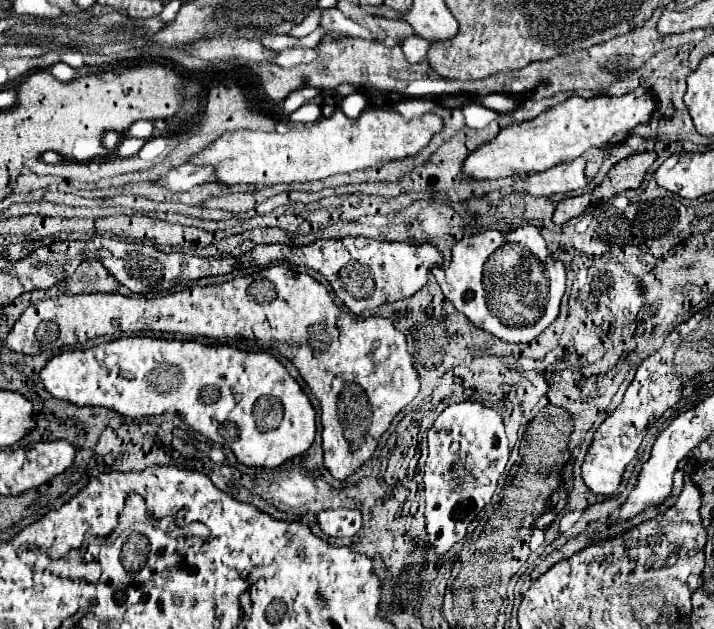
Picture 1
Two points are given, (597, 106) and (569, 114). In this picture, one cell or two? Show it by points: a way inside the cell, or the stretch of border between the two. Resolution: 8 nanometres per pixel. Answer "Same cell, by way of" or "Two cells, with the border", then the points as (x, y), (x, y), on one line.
Same cell, by way of (586, 118)

